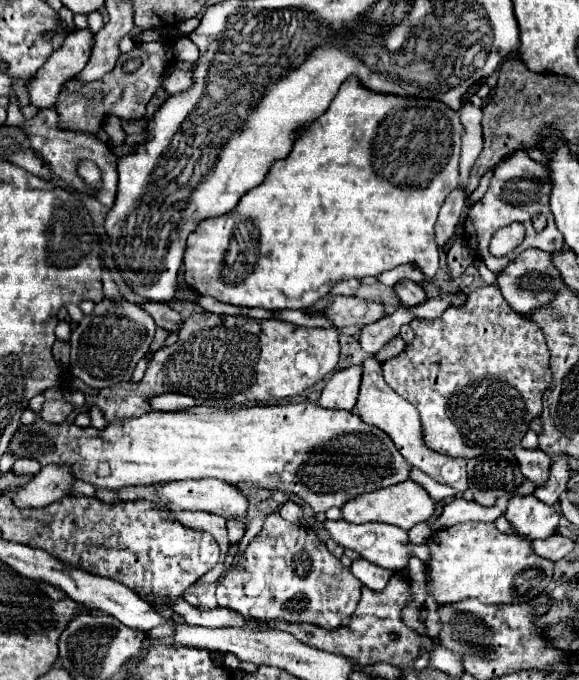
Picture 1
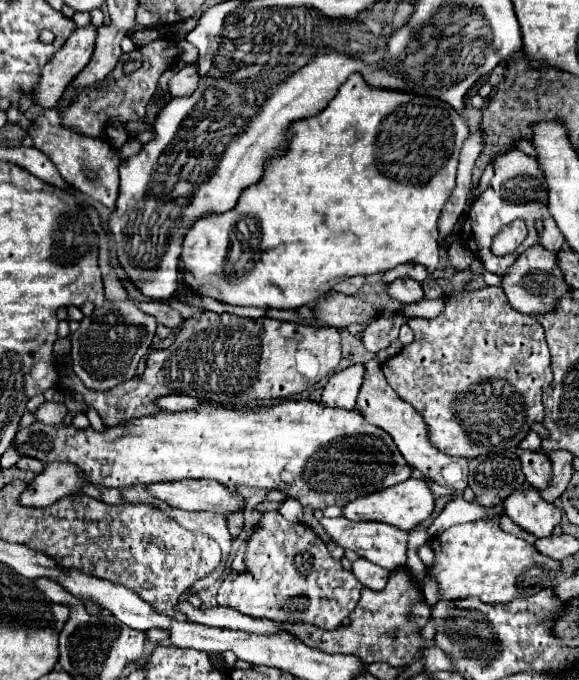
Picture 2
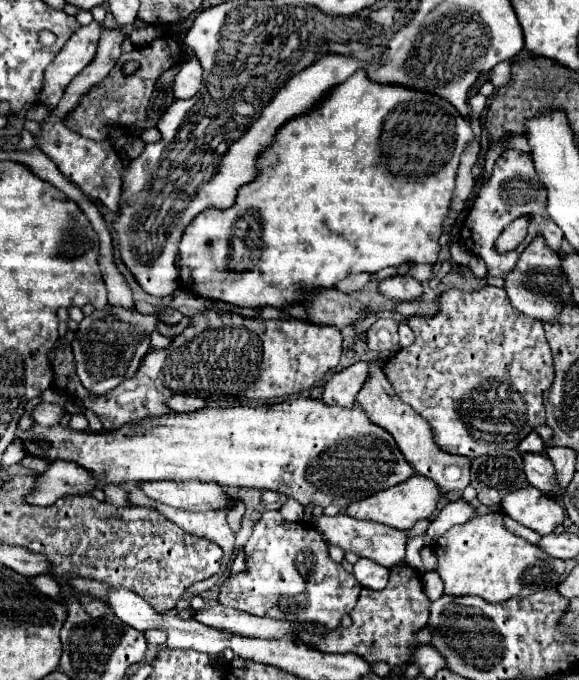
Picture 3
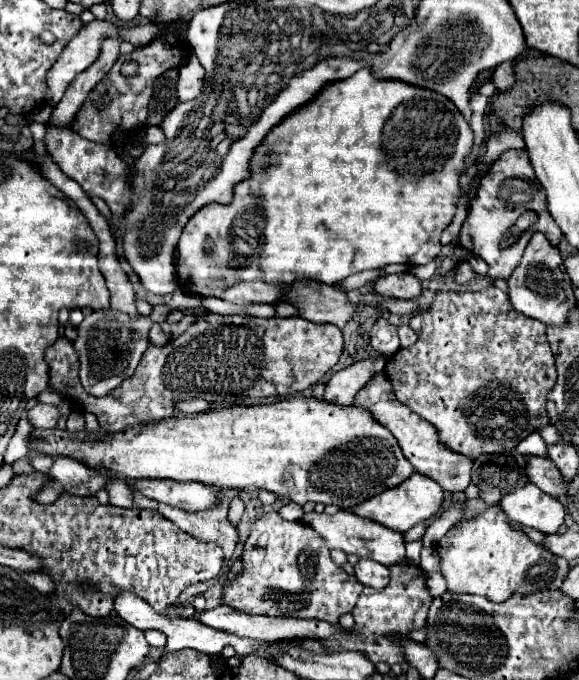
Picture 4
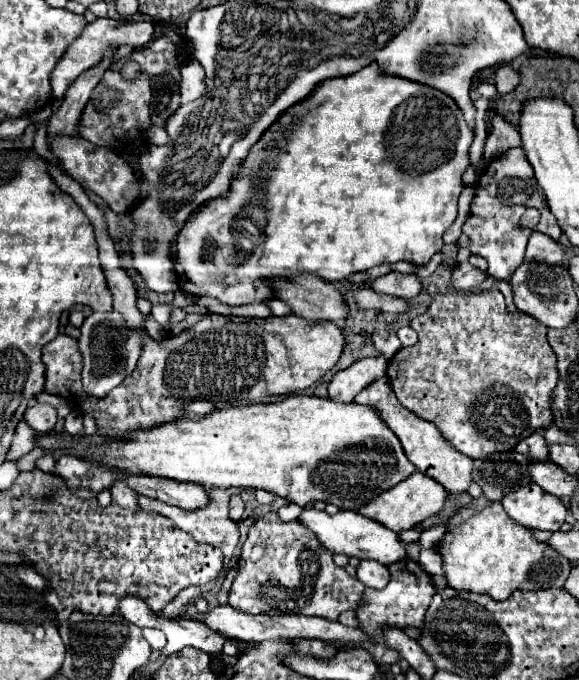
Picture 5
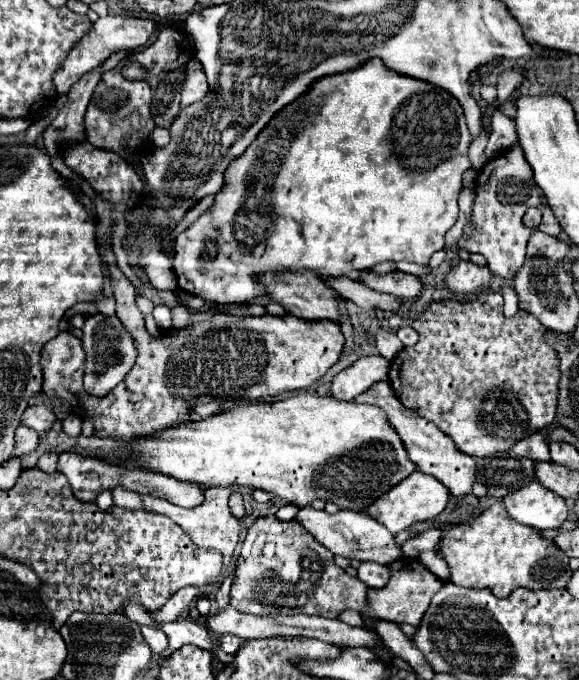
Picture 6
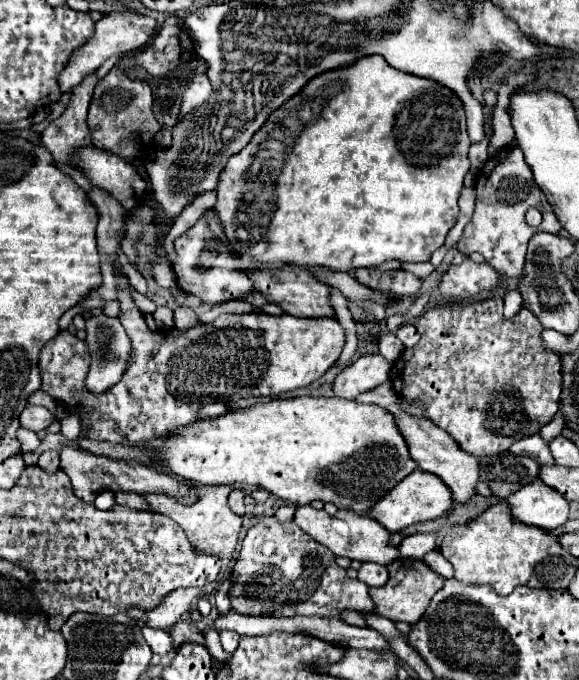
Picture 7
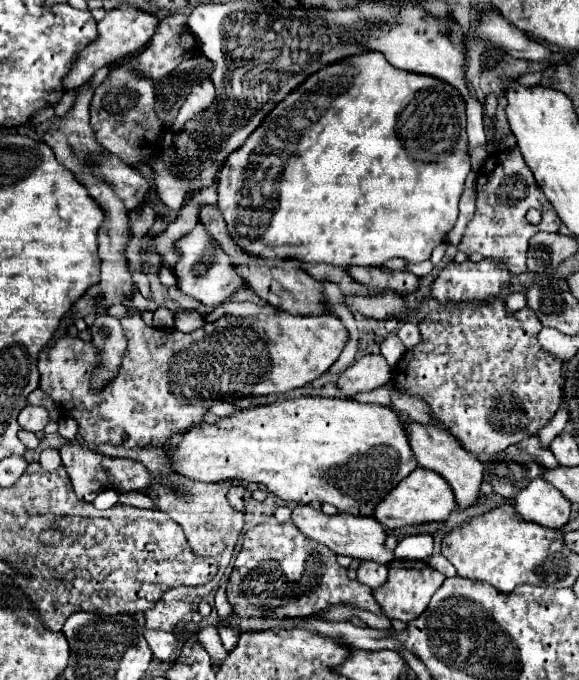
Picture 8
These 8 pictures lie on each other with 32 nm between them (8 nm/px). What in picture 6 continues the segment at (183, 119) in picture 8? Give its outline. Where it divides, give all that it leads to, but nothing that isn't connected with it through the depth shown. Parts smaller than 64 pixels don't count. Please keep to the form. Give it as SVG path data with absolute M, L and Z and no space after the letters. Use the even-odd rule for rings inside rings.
M192 60L186 68L186 82L182 88L182 108L188 108L188 104L200 102L204 100L204 96L208 96L208 80L202 72L202 68L196 64L196 60Z

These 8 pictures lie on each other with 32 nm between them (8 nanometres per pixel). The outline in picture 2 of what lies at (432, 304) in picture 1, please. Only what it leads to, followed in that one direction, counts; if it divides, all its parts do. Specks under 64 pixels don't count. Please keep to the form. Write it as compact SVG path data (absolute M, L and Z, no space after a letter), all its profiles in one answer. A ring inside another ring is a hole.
M436 298L436 300L420 300L416 304L404 304L402 312L406 316L420 316L420 318L434 318L442 312L444 308L444 300Z

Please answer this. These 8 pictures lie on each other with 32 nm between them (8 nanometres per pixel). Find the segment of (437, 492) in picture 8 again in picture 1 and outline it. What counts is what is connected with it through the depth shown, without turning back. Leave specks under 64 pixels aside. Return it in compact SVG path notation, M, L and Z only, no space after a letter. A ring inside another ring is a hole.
M406 480L404 484L394 484L394 486L388 486L384 490L370 492L370 494L360 494L342 506L342 518L346 522L356 522L356 524L386 522L386 524L394 524L402 530L410 530L418 522L428 520L432 514L434 514L432 496L426 492L426 488L422 484L418 484L414 480Z

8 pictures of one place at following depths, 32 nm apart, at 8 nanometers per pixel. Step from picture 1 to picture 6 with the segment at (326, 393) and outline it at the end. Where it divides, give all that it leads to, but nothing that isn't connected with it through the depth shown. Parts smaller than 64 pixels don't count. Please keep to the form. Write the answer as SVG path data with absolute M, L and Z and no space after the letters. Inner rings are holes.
M364 356L358 358L352 366L336 374L332 380L332 396L338 400L354 400L360 392L372 388L380 380L388 380L390 362L382 356Z

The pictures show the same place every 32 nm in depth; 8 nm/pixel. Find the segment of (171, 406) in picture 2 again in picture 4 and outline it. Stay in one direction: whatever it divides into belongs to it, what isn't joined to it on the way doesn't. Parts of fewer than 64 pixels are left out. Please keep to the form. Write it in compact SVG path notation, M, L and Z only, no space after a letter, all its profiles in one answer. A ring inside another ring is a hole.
M192 398L192 400L178 400L176 402L180 408L180 414L184 416L194 416L194 414L204 414L204 410L210 410L210 404L206 400L200 398Z

